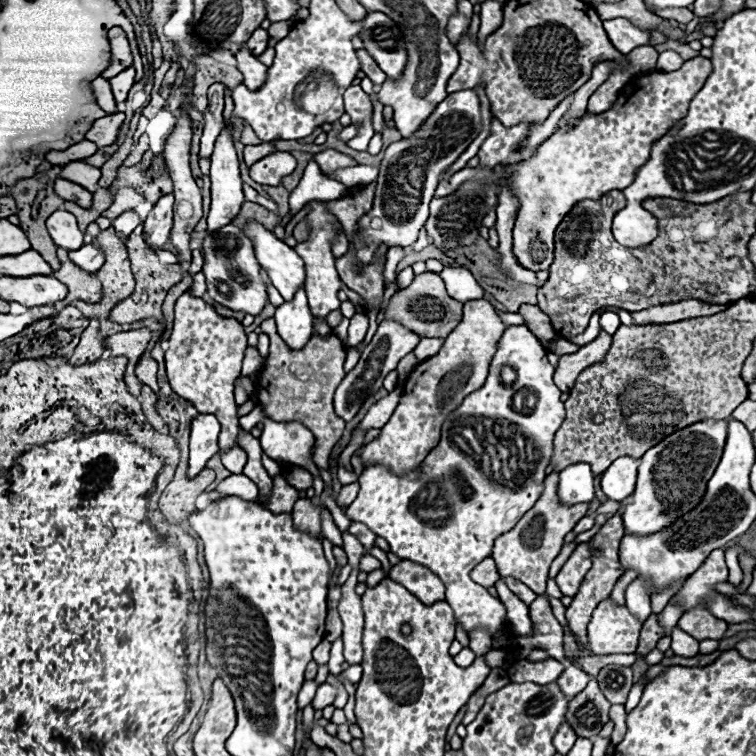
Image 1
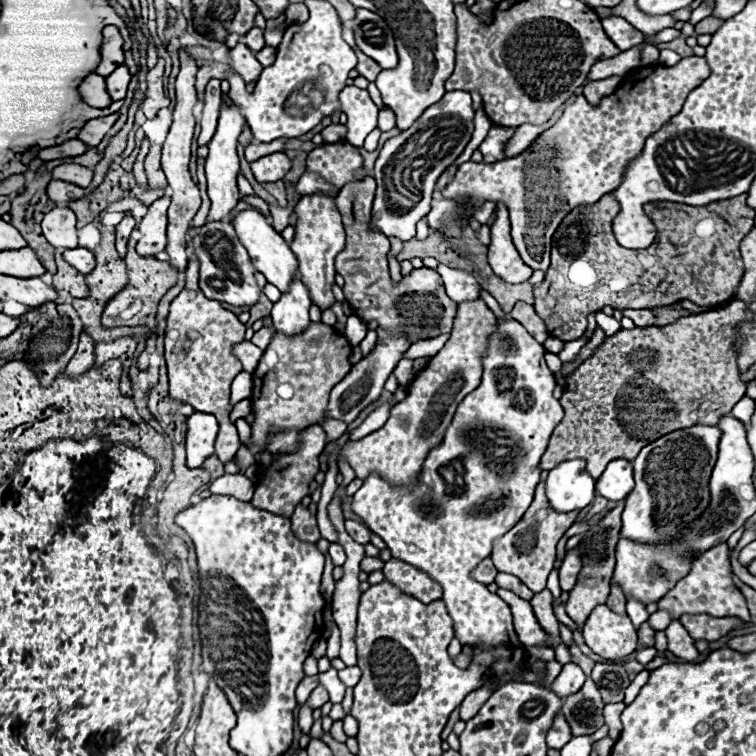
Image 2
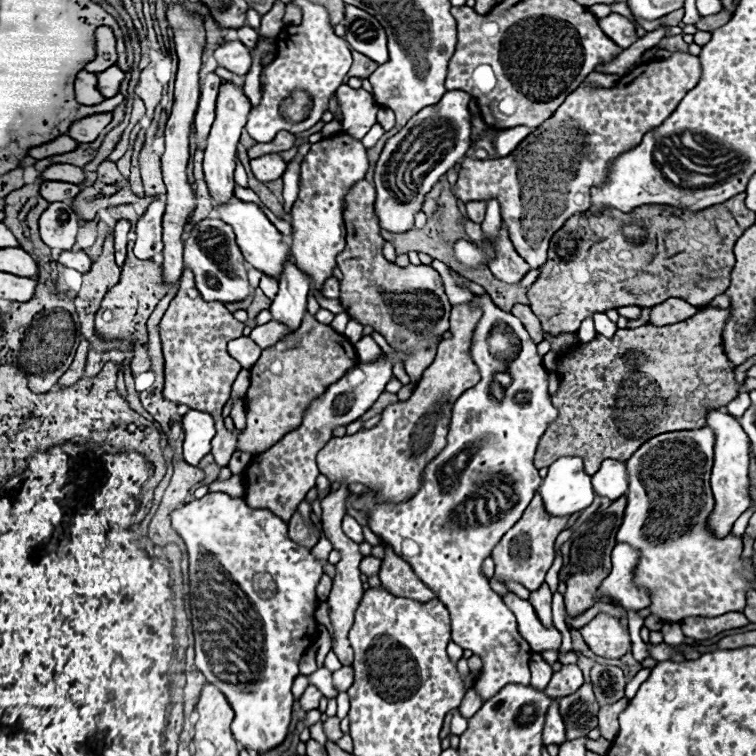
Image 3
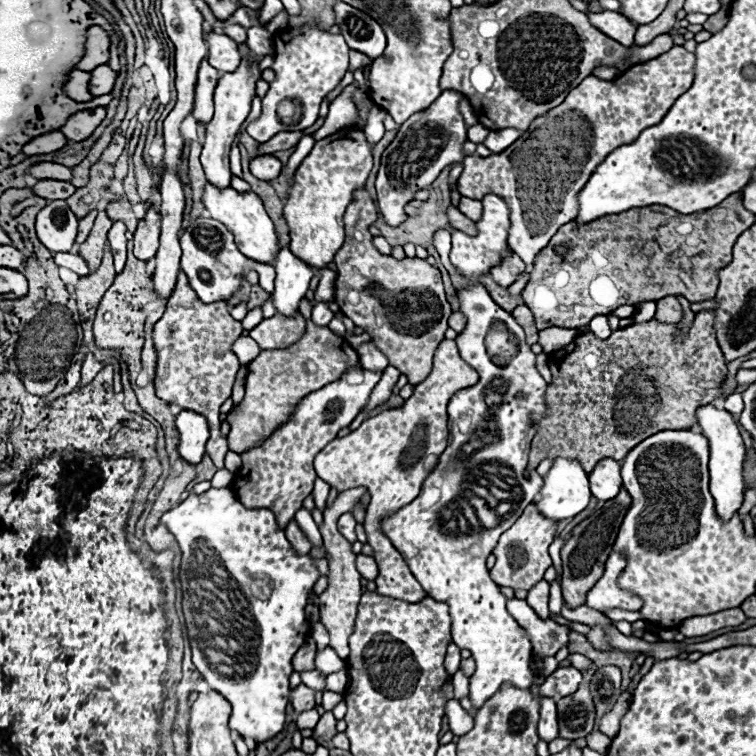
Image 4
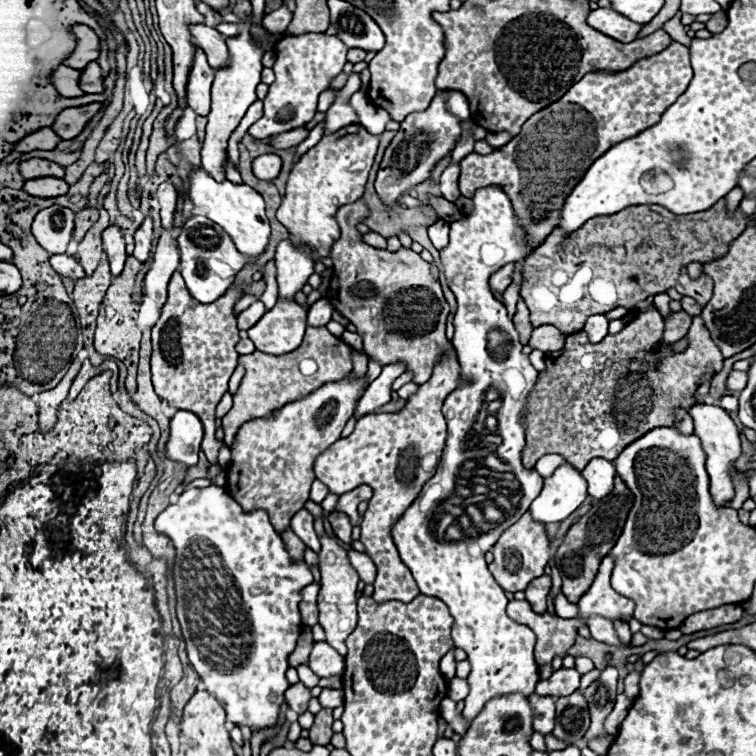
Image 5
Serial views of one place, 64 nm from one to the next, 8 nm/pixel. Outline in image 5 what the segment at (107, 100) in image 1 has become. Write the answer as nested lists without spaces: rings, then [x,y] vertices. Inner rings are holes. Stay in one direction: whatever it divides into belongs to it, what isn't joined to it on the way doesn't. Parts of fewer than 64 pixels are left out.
[[[58,66],[56,72],[52,74],[52,84],[64,98],[76,98],[84,94],[84,90],[80,90],[78,80],[80,80],[80,70],[68,66]]]

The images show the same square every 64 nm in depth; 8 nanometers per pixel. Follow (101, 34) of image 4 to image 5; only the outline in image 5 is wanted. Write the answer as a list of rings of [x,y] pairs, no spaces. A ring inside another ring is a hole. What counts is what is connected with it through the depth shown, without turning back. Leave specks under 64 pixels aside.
[[[84,24],[74,26],[72,32],[78,38],[78,44],[74,54],[68,60],[64,60],[64,64],[70,64],[70,68],[84,70],[90,62],[96,62],[100,58],[100,38],[92,28]]]

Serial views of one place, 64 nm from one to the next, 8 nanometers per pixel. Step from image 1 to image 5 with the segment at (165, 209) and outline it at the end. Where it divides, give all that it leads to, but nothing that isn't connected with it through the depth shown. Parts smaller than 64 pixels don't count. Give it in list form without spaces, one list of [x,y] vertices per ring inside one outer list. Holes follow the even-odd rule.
[[[146,216],[146,220],[140,224],[140,228],[134,234],[134,240],[136,240],[134,258],[146,262],[154,250],[154,222],[150,216]]]

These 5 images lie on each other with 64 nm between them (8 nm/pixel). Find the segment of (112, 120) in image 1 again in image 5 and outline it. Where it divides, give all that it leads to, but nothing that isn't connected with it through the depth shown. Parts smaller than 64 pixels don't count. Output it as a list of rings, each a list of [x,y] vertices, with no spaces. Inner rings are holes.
[[[88,104],[88,106],[80,106],[80,108],[66,108],[64,112],[60,112],[56,122],[52,124],[52,130],[62,140],[72,140],[94,120],[96,114],[100,114],[102,108],[104,108],[104,104]]]

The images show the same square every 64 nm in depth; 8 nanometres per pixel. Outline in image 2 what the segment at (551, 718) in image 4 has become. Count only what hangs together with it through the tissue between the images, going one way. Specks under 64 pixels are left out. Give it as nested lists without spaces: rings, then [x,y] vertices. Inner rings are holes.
[[[558,714],[554,724],[552,724],[552,728],[550,728],[550,732],[548,732],[548,736],[546,736],[546,742],[548,742],[550,748],[560,750],[560,748],[564,748],[570,742],[570,738],[572,738],[570,736],[570,726],[566,724],[564,716]]]

